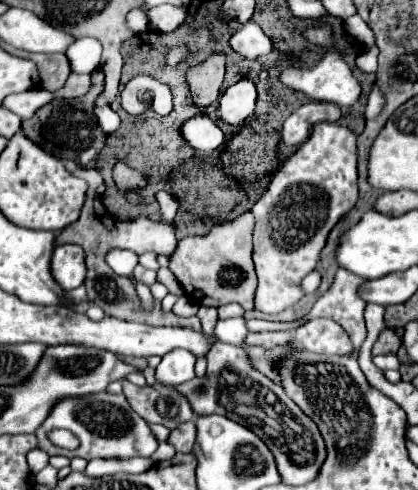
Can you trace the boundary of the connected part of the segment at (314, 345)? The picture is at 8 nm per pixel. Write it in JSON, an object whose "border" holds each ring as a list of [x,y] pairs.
{"border":[[[315,318],[295,330],[295,342],[319,354],[347,354],[351,340],[345,330],[329,318]]]}

